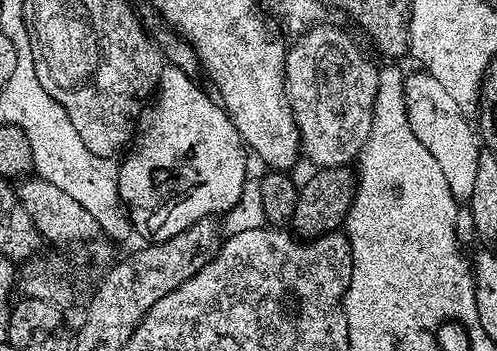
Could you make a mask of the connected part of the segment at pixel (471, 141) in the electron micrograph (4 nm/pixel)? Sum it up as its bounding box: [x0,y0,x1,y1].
[404,70,481,202]

